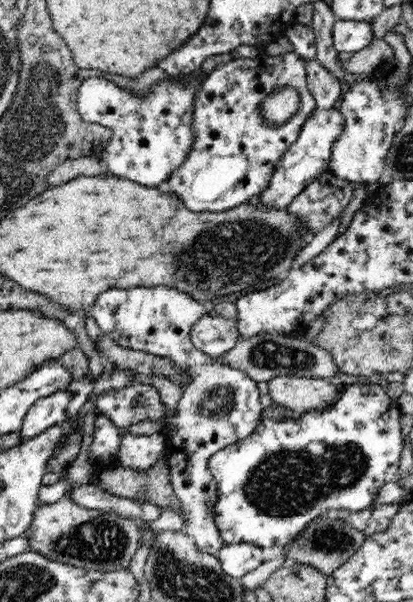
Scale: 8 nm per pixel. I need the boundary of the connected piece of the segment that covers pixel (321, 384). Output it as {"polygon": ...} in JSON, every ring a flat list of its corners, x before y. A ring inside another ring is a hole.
{"polygon":[[276,376,268,383,268,394,273,403,286,406,287,412,293,415,331,407,339,391,329,379,296,376]]}

